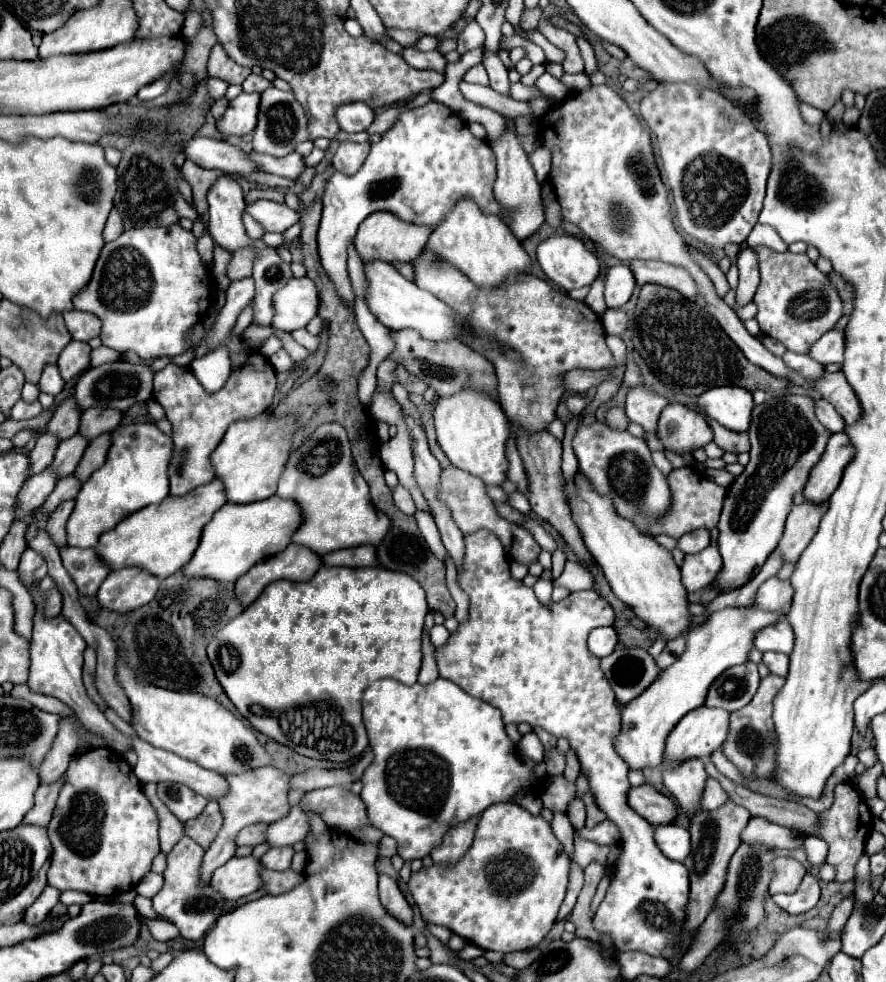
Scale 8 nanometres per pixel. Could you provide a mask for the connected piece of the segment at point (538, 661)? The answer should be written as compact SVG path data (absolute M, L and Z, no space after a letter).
M476 531L472 535L466 535L464 539L464 573L458 575L458 583L470 597L470 619L468 623L460 625L454 635L450 635L444 647L436 649L440 677L458 683L458 687L462 687L472 697L478 697L500 709L502 721L506 725L518 725L526 721L532 727L544 727L548 733L556 737L566 737L570 741L570 747L576 751L582 763L582 771L590 777L590 787L594 791L598 807L622 831L622 853L614 863L614 875L606 897L600 903L598 913L594 915L594 927L600 933L608 933L618 951L644 951L648 955L664 959L686 953L692 945L694 933L686 933L680 943L678 937L682 937L684 903L688 903L688 871L682 863L668 861L662 855L662 851L654 843L654 827L628 805L628 765L624 763L624 759L620 759L614 745L620 733L620 707L600 669L600 661L590 655L586 647L586 637L594 627L614 625L614 609L592 589L570 593L560 603L544 607L538 603L530 587L524 587L522 581L512 579L504 547L496 535L492 535L490 531Z

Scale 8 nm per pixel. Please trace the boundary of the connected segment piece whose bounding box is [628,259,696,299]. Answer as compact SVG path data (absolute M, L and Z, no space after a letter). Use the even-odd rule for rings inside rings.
M642 259L628 261L628 267L632 269L636 285L640 285L640 287L646 283L654 283L654 285L662 285L662 287L680 291L680 295L684 295L686 299L694 299L694 295L696 295L694 281L692 281L690 273L682 267L662 263L662 261L642 261Z

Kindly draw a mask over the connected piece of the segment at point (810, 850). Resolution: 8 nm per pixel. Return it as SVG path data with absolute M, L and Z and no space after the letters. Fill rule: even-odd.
M808 835L802 843L802 849L806 851L806 859L812 867L824 865L826 861L826 853L828 853L828 845L822 839L816 839L812 835Z

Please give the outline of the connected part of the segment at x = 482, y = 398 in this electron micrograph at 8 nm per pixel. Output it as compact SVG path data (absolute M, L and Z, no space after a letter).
M472 389L460 391L452 397L440 397L434 407L434 423L438 443L452 465L480 477L486 485L502 485L506 481L506 443L510 439L510 423L502 407L496 405L486 393Z

